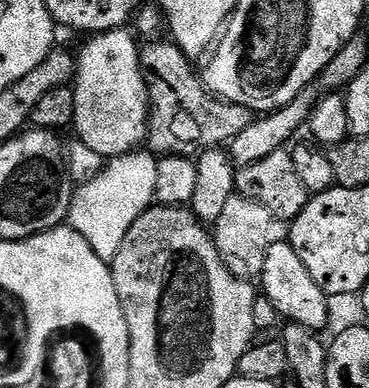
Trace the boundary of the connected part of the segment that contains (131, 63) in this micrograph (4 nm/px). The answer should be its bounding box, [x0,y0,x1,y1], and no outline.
[73,28,148,158]

